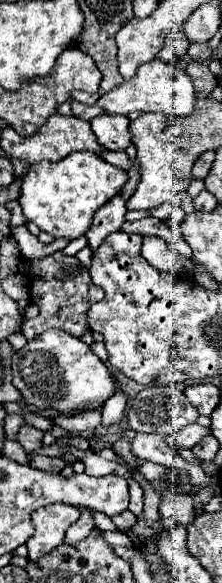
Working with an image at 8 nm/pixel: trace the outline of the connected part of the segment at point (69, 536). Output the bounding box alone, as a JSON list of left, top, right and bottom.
[66,509,94,545]

